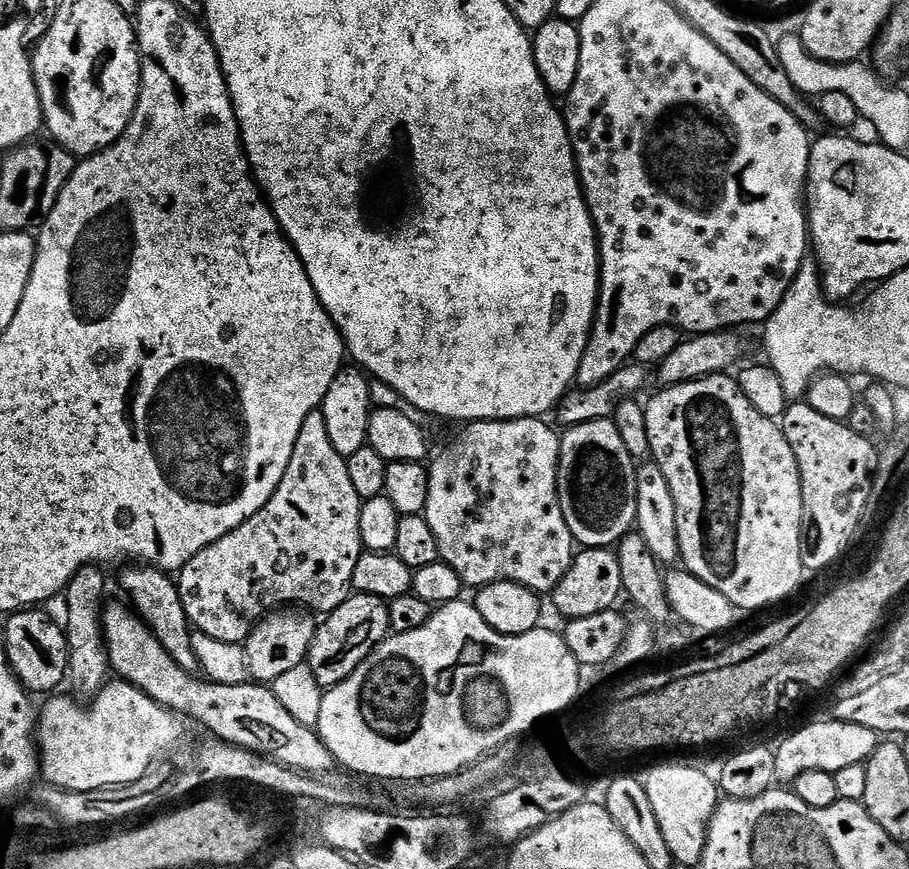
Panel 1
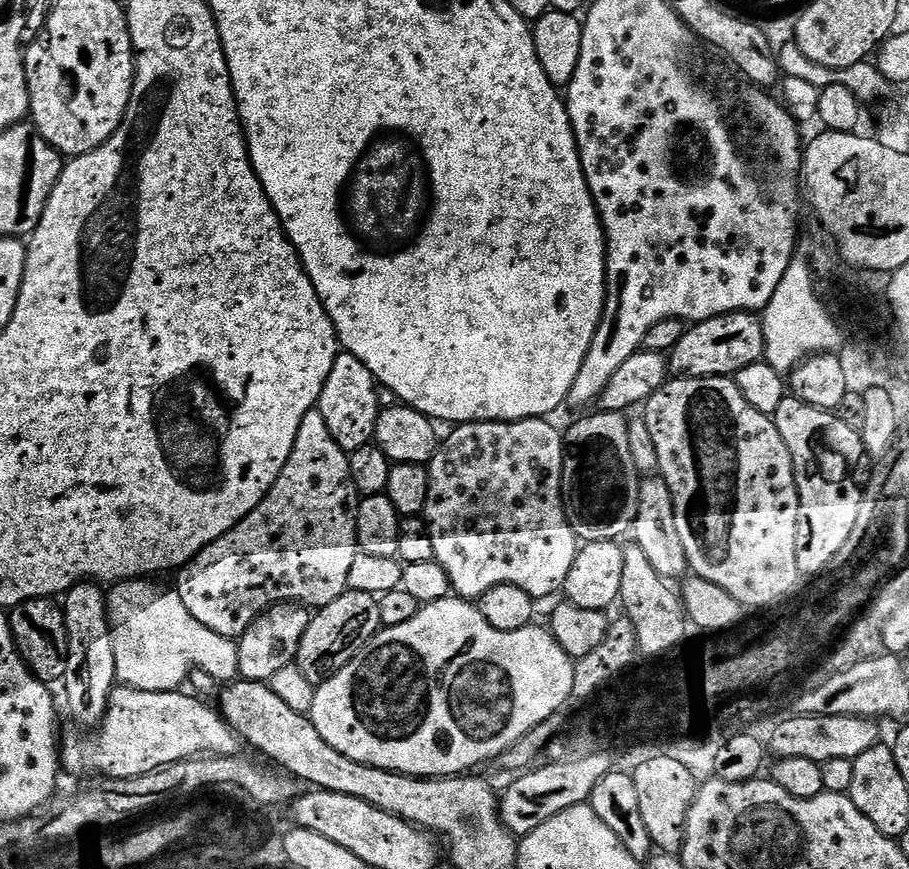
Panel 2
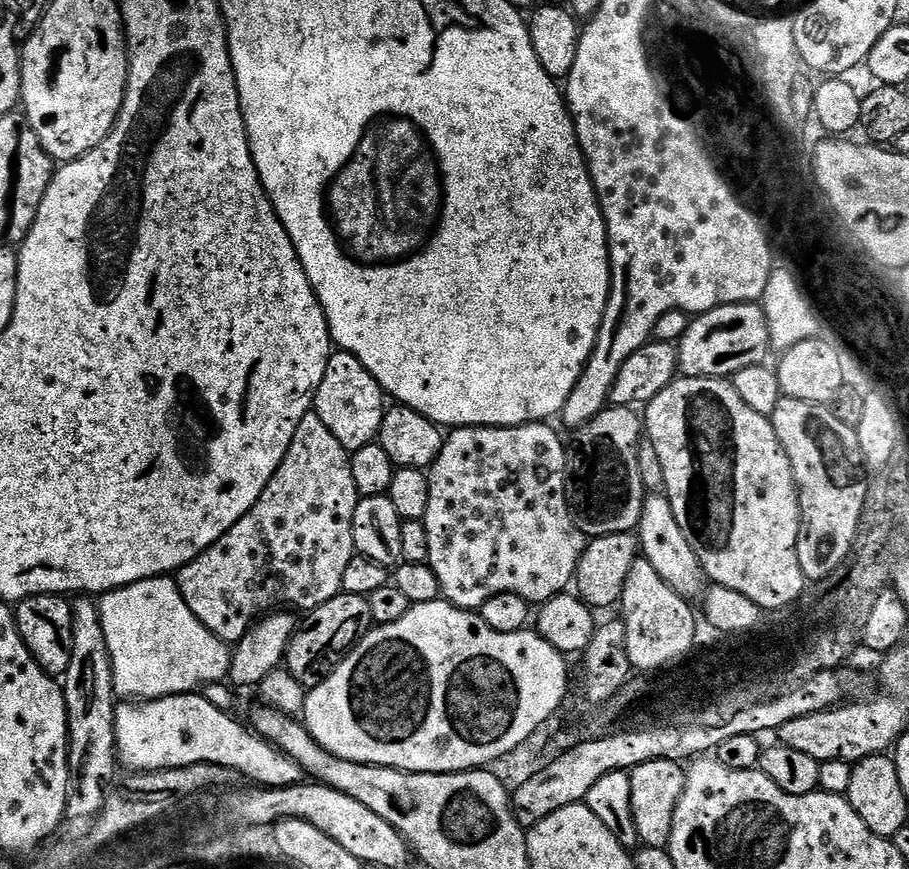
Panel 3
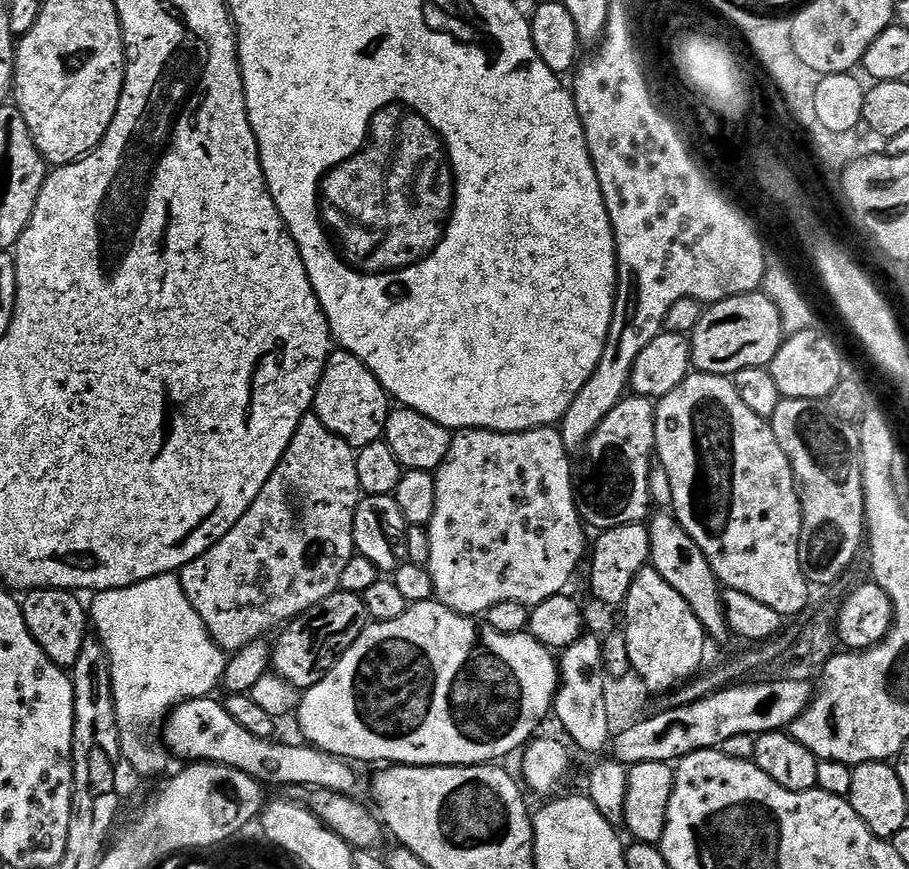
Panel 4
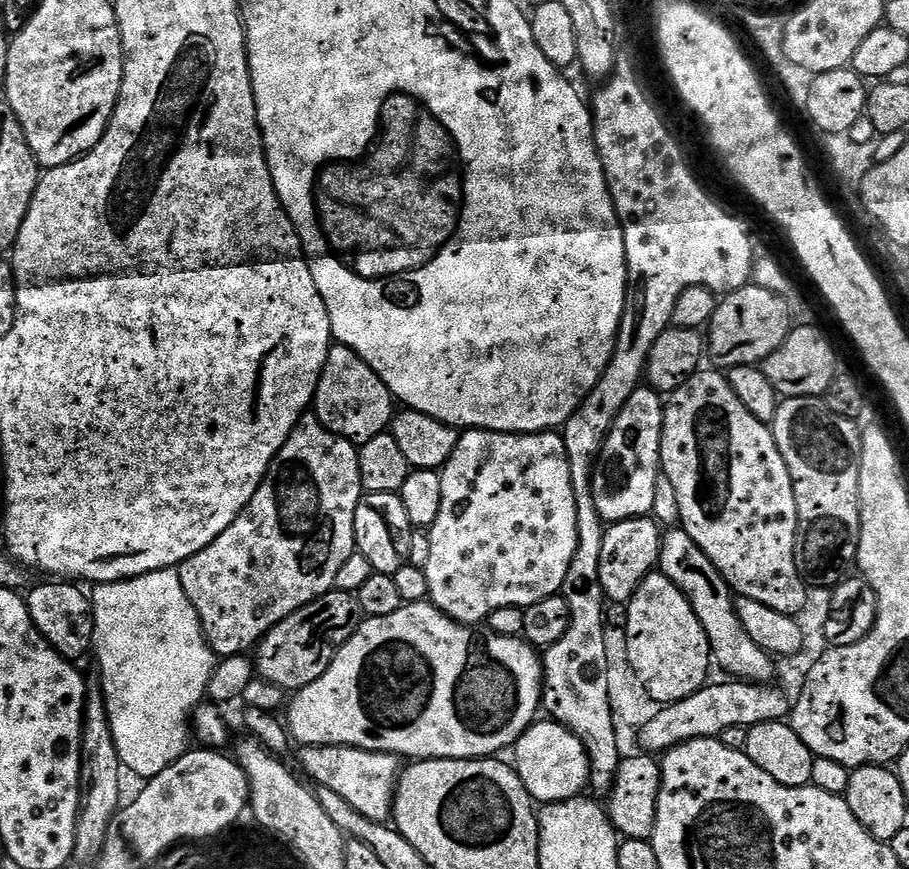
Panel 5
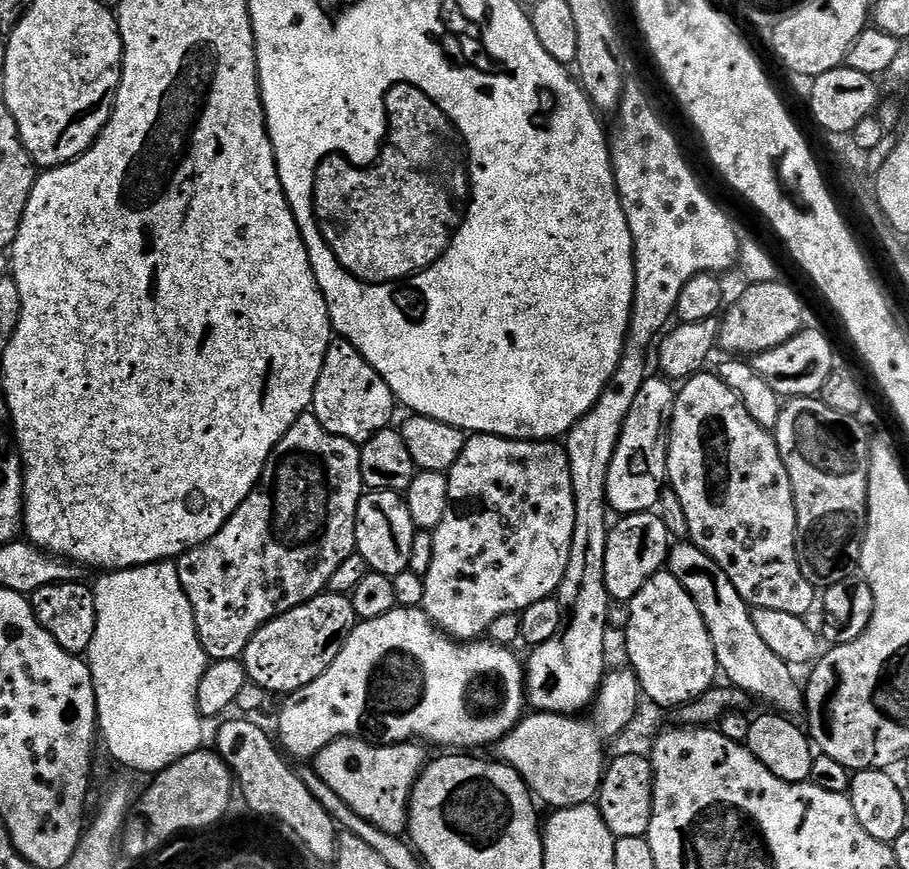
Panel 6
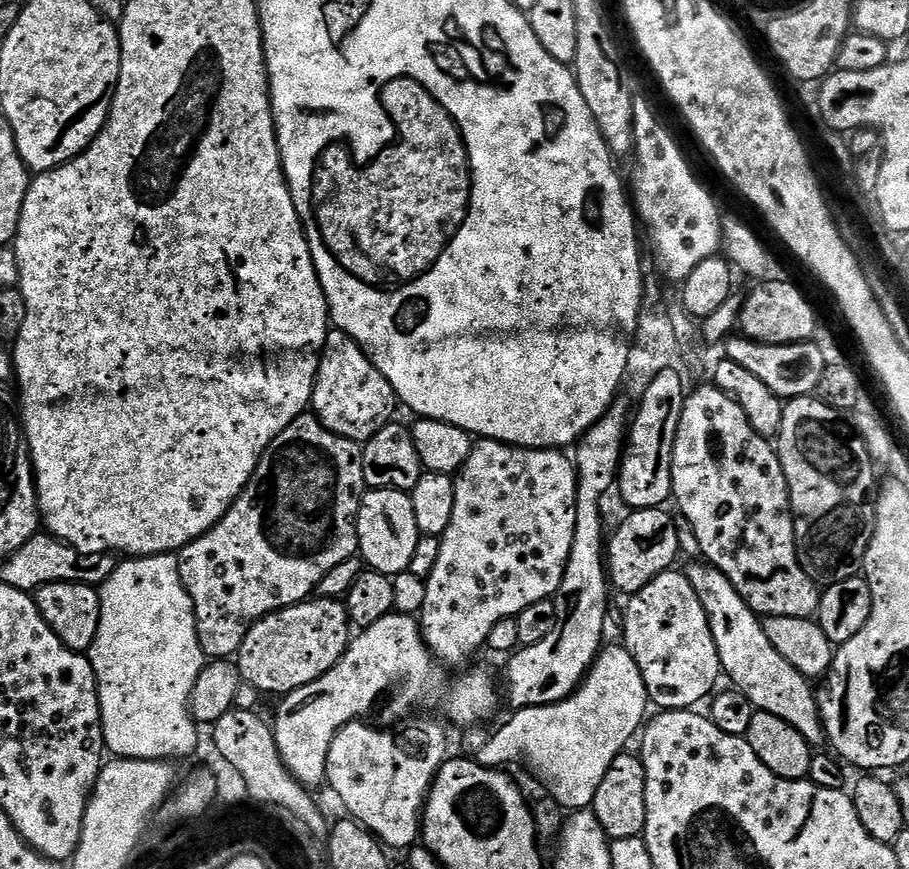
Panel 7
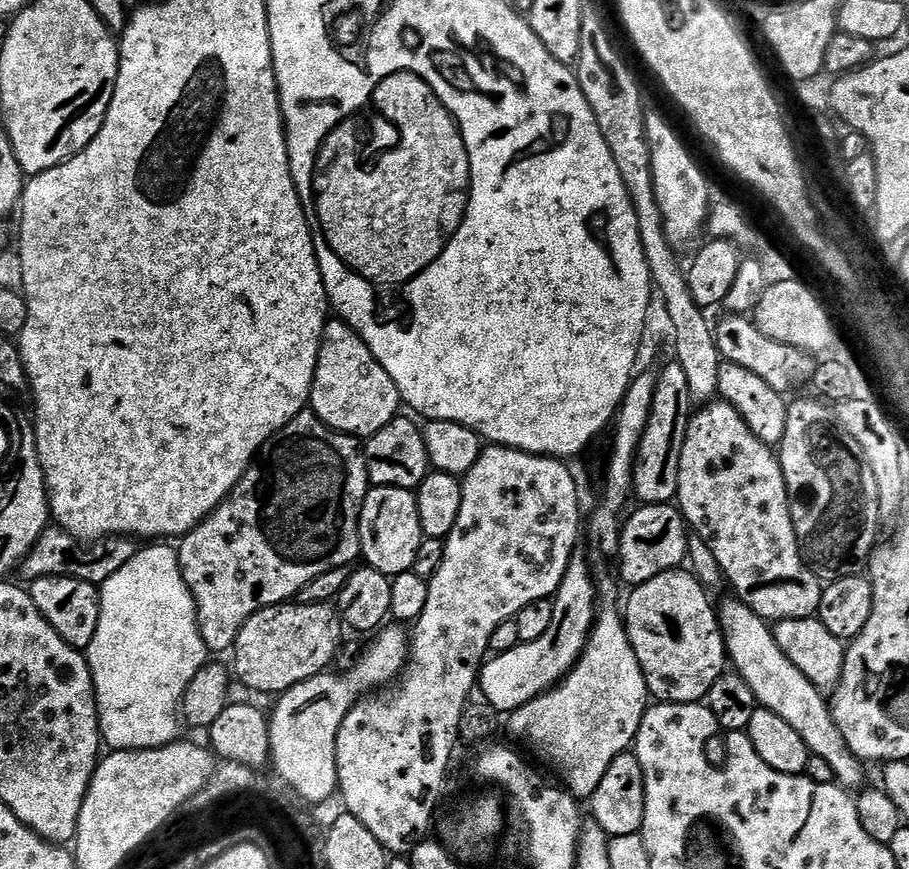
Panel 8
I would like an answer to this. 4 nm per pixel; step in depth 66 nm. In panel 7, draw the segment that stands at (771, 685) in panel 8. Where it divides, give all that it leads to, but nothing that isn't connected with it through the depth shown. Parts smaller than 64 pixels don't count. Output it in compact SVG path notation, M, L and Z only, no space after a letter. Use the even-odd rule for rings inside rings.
M707 562L689 564L692 565L686 568L688 581L698 594L698 602L702 602L702 610L706 610L710 634L714 634L714 646L718 646L720 666L723 675L732 679L731 687L744 694L755 711L775 714L777 718L782 718L782 722L790 722L790 726L794 726L809 744L823 745L826 740L824 723L816 705L816 692L808 685L811 684L809 677L790 666L790 662L774 650L774 642L766 638L761 617L744 601L742 594L734 590L726 574Z

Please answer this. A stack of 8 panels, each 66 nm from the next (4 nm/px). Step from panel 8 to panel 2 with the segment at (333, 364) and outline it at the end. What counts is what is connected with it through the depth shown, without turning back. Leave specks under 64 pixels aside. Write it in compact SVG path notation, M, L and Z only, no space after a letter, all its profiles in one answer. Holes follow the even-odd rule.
M341 351L334 362L334 370L330 370L330 378L326 378L326 386L322 386L322 394L318 410L322 418L326 418L326 427L334 434L334 442L346 453L358 450L362 446L373 443L376 435L376 423L380 417L381 406L378 402L378 385L370 370L354 358L354 354Z

